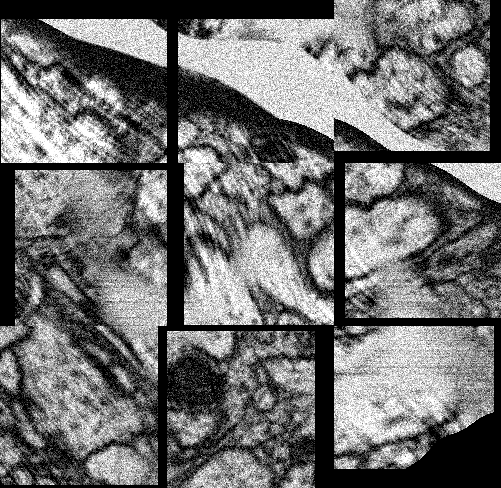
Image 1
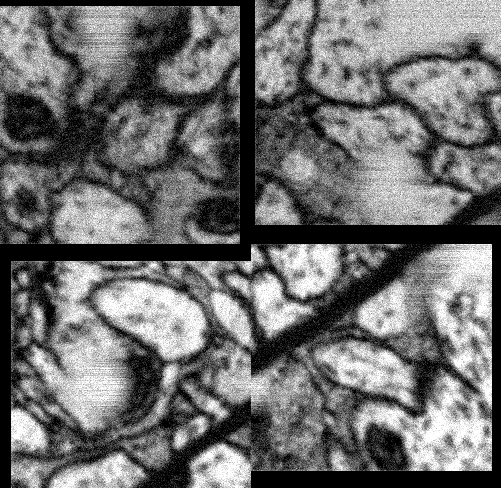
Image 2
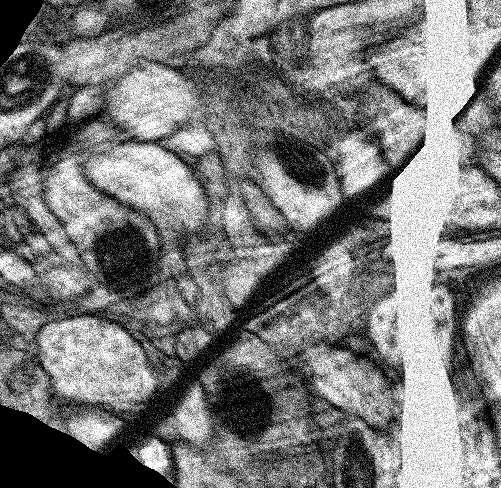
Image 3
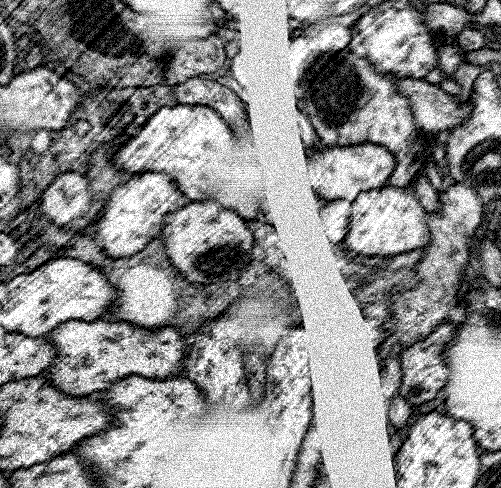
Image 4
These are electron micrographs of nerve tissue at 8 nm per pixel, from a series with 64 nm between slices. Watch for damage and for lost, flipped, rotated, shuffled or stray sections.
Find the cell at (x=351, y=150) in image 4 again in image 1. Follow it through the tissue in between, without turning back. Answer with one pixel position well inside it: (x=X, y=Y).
(x=233, y=313)

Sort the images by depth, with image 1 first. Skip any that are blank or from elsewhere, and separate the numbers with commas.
1, 2, 3, 4

